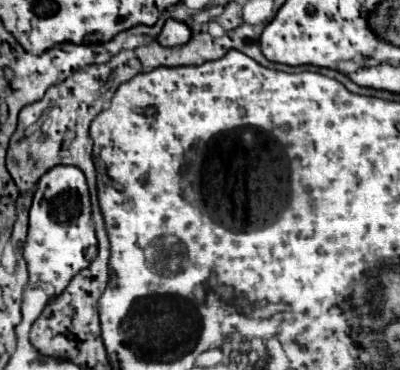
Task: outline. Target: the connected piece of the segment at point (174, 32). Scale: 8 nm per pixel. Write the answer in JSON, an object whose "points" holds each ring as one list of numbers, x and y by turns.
{"points":[[168,19,168,21,164,23,162,33,158,35,158,43,164,45,164,47,176,47,176,45,188,43,190,37,192,37,192,29,190,29,184,21]]}

